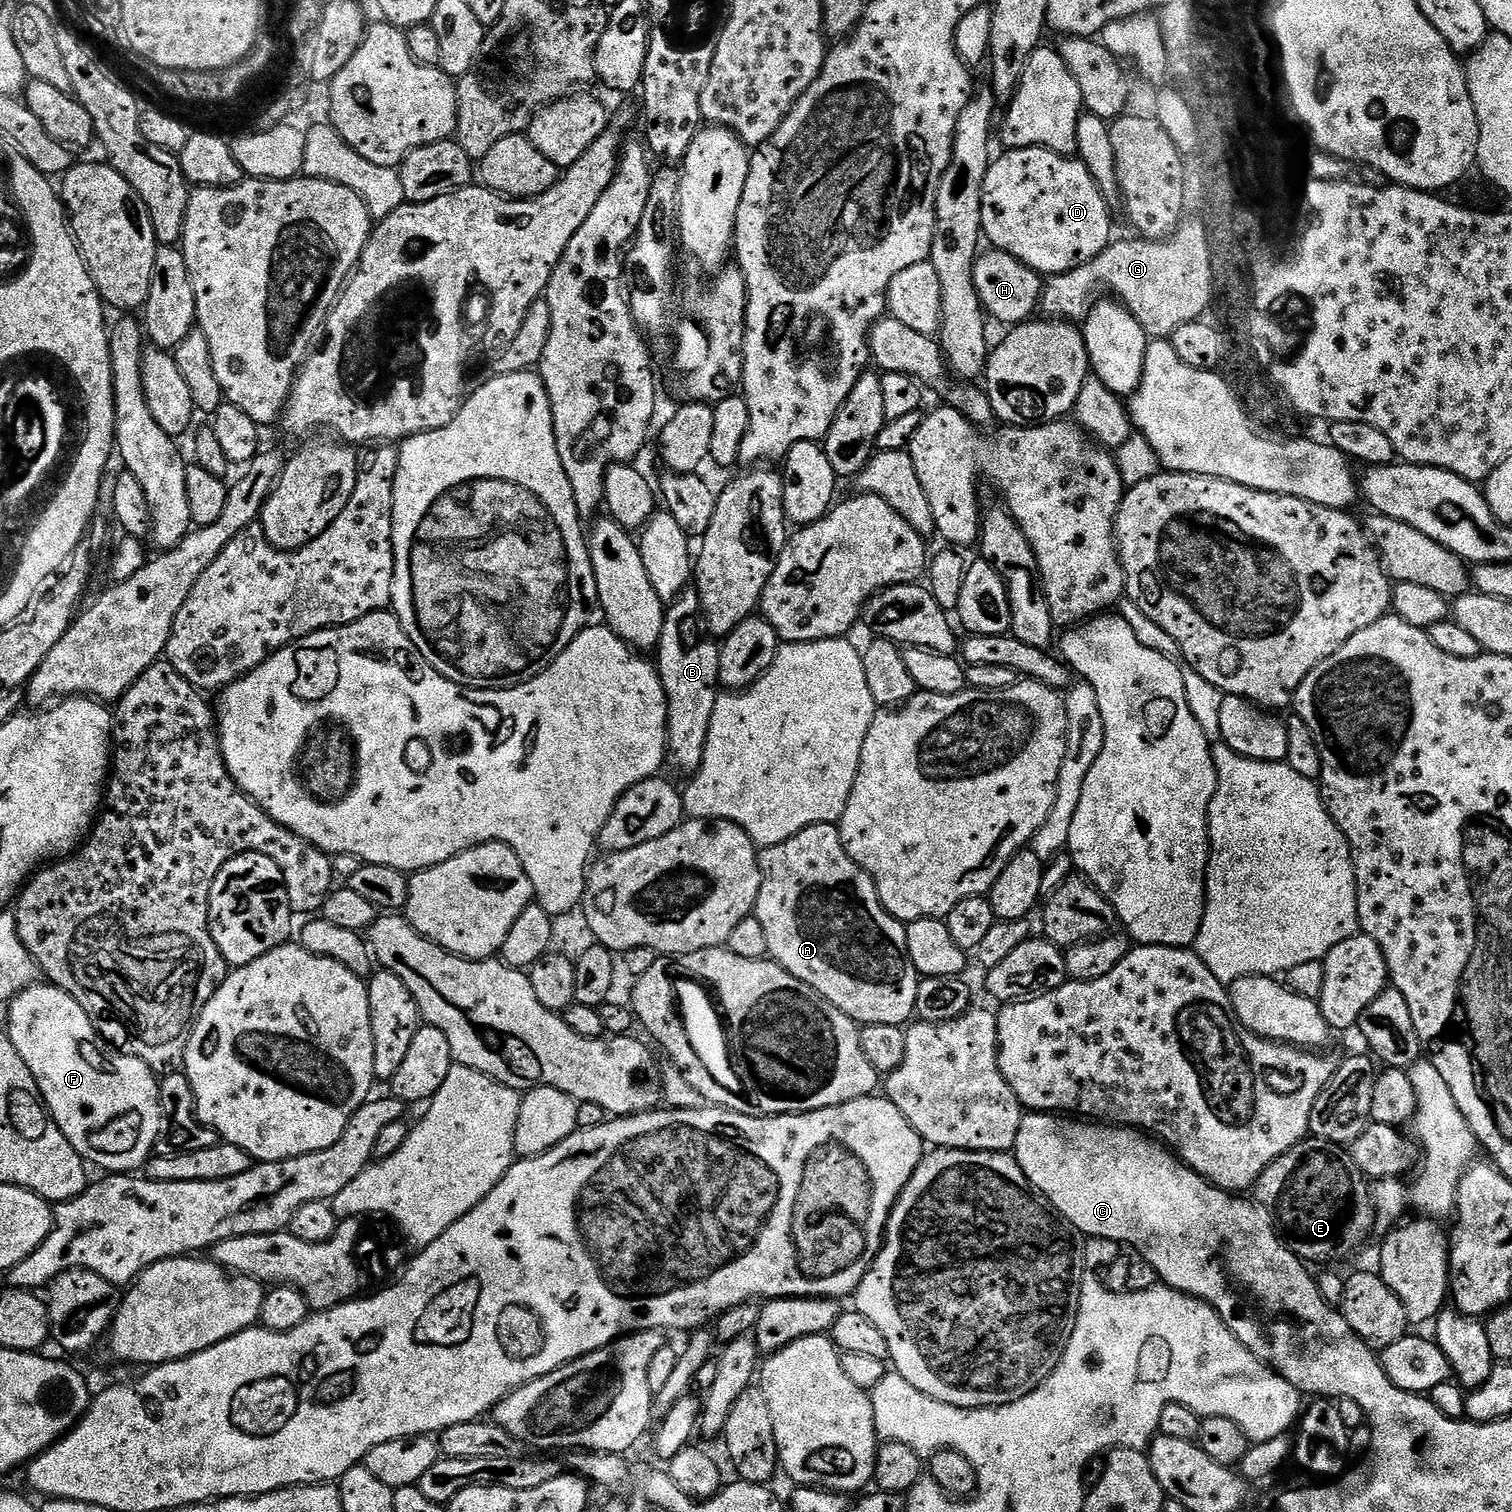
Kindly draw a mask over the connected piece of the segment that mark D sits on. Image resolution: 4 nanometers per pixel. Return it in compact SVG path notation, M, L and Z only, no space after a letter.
M1013 148L1003 153L1005 156L997 155L995 159L989 163L988 173L984 179L982 186L982 226L984 227L982 236L985 241L988 240L993 249L998 252L1009 252L1014 258L1018 258L1026 266L1030 266L1035 272L1040 273L1041 277L1051 278L1060 276L1064 272L1074 270L1078 266L1082 266L1086 262L1090 262L1094 258L1098 258L1098 254L1102 254L1102 250L1106 250L1114 239L1112 233L1112 216L1108 210L1110 208L1109 201L1104 199L1102 193L1098 190L1098 186L1094 182L1094 178L1079 158L1072 156L1059 156L1057 152L1052 152L1048 148Z

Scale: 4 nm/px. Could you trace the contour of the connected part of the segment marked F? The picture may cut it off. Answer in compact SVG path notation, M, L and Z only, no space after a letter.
M37 982L24 989L7 1008L6 1031L14 1050L34 1074L42 1103L70 1146L89 1165L97 1164L108 1174L143 1169L164 1130L160 1080L152 1067L133 1056L103 1056L96 1049L98 1033L86 1010L51 982Z

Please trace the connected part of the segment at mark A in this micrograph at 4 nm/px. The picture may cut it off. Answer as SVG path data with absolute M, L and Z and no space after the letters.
M835 824L810 826L806 830L794 834L794 838L790 838L778 846L770 846L769 848L763 849L763 851L760 852L760 872L764 876L764 881L758 890L758 902L756 903L754 915L758 918L758 922L762 922L762 930L766 933L768 956L775 960L776 963L781 964L790 974L794 974L794 978L798 978L803 984L813 988L823 1000L828 1000L835 1008L846 1013L850 1019L856 1021L857 1025L907 1025L909 1021L913 1019L916 1011L918 986L922 979L920 973L917 972L914 966L914 962L910 962L910 958L908 957L907 927L905 927L901 921L895 920L895 918L886 911L878 898L876 887L870 878L870 874L866 874L866 870L862 870L858 866L858 862L854 862L854 858L850 858L850 854L846 854L846 850L840 841L839 827Z

